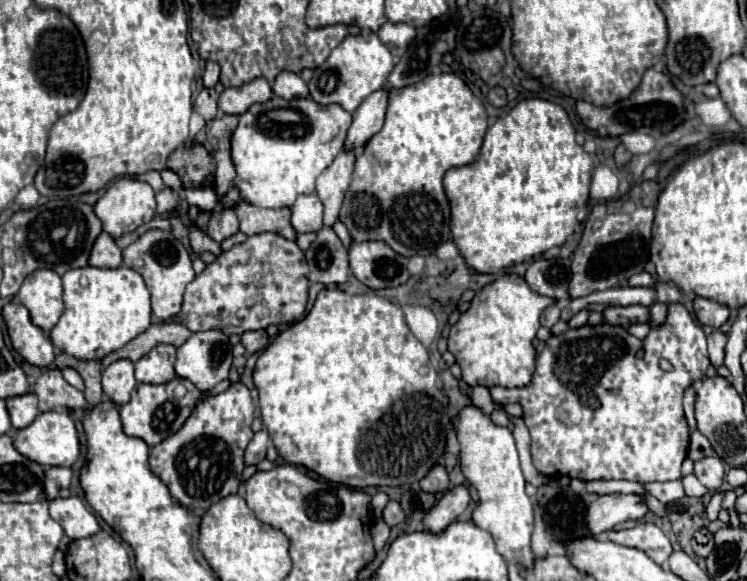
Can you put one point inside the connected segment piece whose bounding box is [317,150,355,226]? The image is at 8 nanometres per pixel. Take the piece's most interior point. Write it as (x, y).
(335, 179)

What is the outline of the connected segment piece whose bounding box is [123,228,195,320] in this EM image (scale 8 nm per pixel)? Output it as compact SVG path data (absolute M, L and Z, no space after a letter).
M151 228L141 234L133 244L123 248L123 266L139 272L151 292L151 312L159 320L167 320L181 310L185 286L195 278L191 256L187 248L171 234L159 228Z

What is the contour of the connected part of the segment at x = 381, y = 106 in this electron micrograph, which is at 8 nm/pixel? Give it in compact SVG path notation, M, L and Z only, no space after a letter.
M383 86L381 90L369 94L363 104L353 112L353 124L347 132L345 148L355 148L367 144L367 140L377 134L385 120L385 110L389 104L391 92Z

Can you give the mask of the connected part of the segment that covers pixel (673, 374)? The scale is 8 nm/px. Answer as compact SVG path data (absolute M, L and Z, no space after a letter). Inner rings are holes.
M669 304L669 316L667 320L657 326L651 328L651 332L647 334L645 340L635 338L633 334L629 334L627 328L621 326L611 326L611 324L599 324L599 326L581 326L581 328L569 328L567 332L559 334L559 336L551 336L545 342L545 350L537 354L535 358L535 372L533 378L527 386L521 388L503 388L503 386L491 386L489 392L491 396L501 402L501 404L521 404L523 408L523 420L529 428L531 434L531 458L533 458L533 466L537 468L537 472L545 474L545 476L571 476L571 478L579 478L579 480L635 480L635 482L669 482L669 480L681 480L681 464L687 456L687 448L689 448L689 426L683 414L683 392L689 384L701 380L705 376L705 370L709 366L709 356L707 356L707 338L701 330L701 326L697 324L697 320L685 310L685 306L681 304Z

